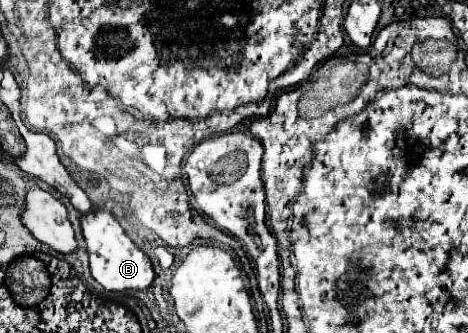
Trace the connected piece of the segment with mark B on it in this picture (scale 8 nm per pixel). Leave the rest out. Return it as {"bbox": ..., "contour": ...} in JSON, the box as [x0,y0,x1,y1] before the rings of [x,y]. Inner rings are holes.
{"bbox":[82,210,154,292],"contour":[[[94,210],[82,216],[84,238],[88,244],[90,254],[90,272],[102,288],[110,292],[124,292],[124,290],[140,290],[148,288],[154,282],[154,268],[152,260],[124,234],[118,220],[106,210]]]}

